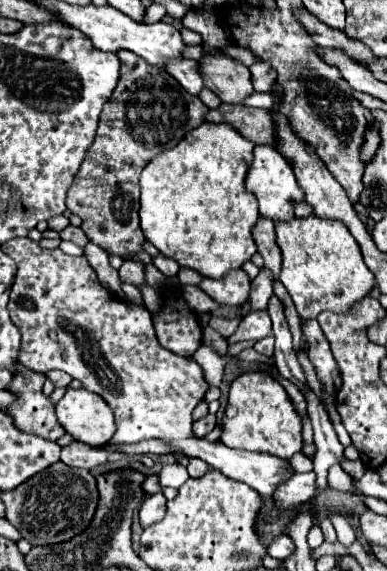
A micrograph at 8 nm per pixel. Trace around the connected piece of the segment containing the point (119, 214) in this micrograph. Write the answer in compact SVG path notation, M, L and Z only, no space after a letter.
M118 51L118 57L122 61L118 87L114 89L112 97L108 99L108 103L102 109L96 139L94 139L94 143L82 163L80 173L76 175L72 187L68 189L66 205L74 215L78 215L82 219L82 231L86 233L86 237L92 243L100 245L102 249L106 249L114 255L124 257L124 255L132 255L132 253L140 251L140 247L144 243L144 233L138 225L138 209L140 209L140 205L138 205L138 199L140 199L138 177L140 177L142 169L160 151L176 147L178 141L186 133L196 129L204 121L208 107L196 95L186 93L174 77L170 77L166 71L158 71L158 69L150 67L142 57L138 57L130 51Z

